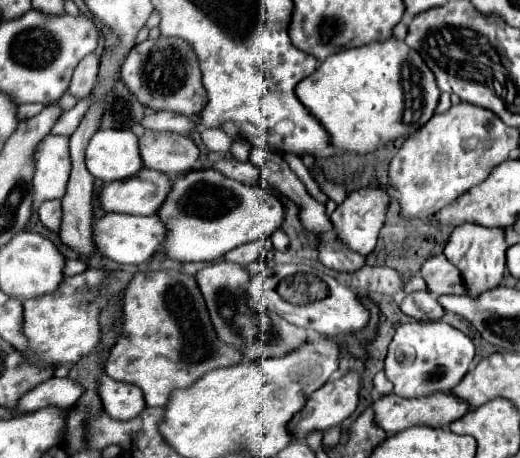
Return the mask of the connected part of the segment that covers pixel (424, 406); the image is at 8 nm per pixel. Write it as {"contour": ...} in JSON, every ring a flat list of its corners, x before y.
{"contour":[[448,392,448,396,422,396,420,400,404,400,402,396,386,394,386,396,378,398,372,408,374,408,374,422,380,428,384,428,390,436,396,432,402,432,410,426,446,428,448,424,452,424,454,420,458,420,460,416,464,416,468,412,468,406,460,404,460,400,456,400,456,396,452,396,452,392]]}

